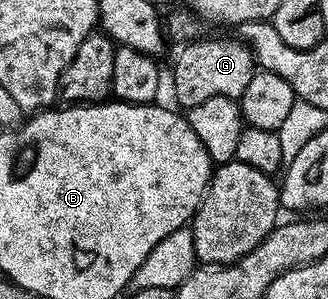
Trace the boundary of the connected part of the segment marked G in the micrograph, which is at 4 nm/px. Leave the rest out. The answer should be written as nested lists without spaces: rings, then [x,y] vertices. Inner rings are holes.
[[[192,39],[184,43],[175,60],[175,100],[183,110],[201,106],[208,98],[228,96],[238,100],[245,94],[245,86],[255,76],[257,65],[255,55],[242,39],[235,40],[199,40]]]

